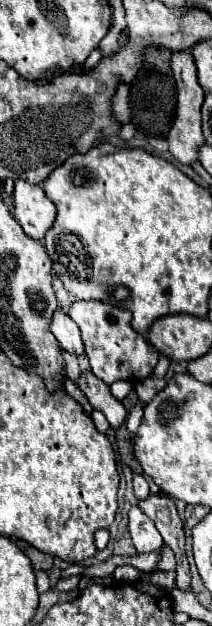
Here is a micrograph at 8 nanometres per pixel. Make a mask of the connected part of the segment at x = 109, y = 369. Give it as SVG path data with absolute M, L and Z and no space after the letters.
M77 300L69 308L69 316L77 322L81 330L91 372L105 384L113 384L117 380L139 382L153 374L153 368L159 360L159 352L131 328L131 312L97 300Z

